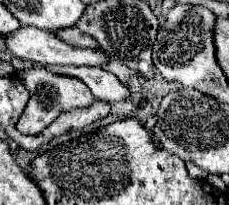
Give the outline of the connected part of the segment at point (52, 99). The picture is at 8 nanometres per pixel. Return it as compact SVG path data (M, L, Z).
M47 68L19 70L17 76L21 78L21 82L25 84L25 88L31 94L31 100L29 100L23 116L17 122L17 130L23 132L23 134L35 136L35 134L43 132L53 122L53 118L59 116L59 112L67 112L67 110L75 110L75 108L87 108L87 106L91 106L95 102L95 96L77 78L67 78L67 76L51 74Z

